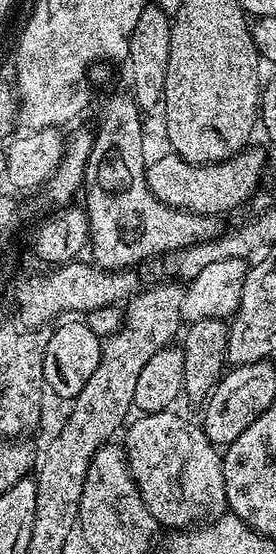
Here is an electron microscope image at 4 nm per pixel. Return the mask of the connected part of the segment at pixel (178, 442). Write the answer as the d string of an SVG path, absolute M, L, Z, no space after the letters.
M169 409L167 411L159 411L153 415L141 414L140 419L133 418L130 426L127 428L128 431L128 445L126 444L127 460L129 469L132 471L133 479L137 483L138 489L141 491L142 501L145 502L150 513L159 523L161 528L176 527L172 529L188 529L193 525L203 525L205 523L211 523L213 519L220 518L221 515L228 511L228 502L226 501L226 485L224 484L224 461L221 452L218 450L215 443L211 443L206 437L203 426L199 422L187 423L180 415L175 415L175 410Z

